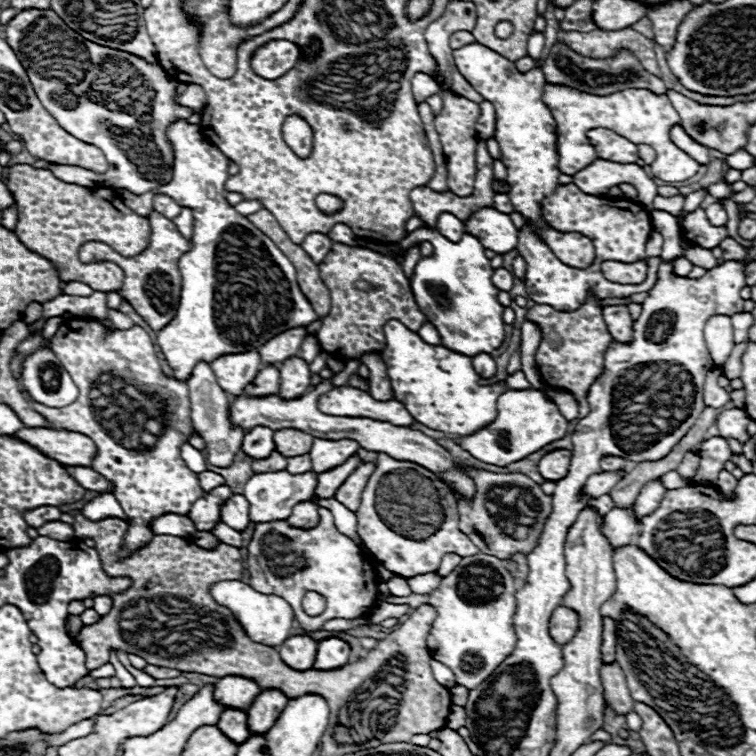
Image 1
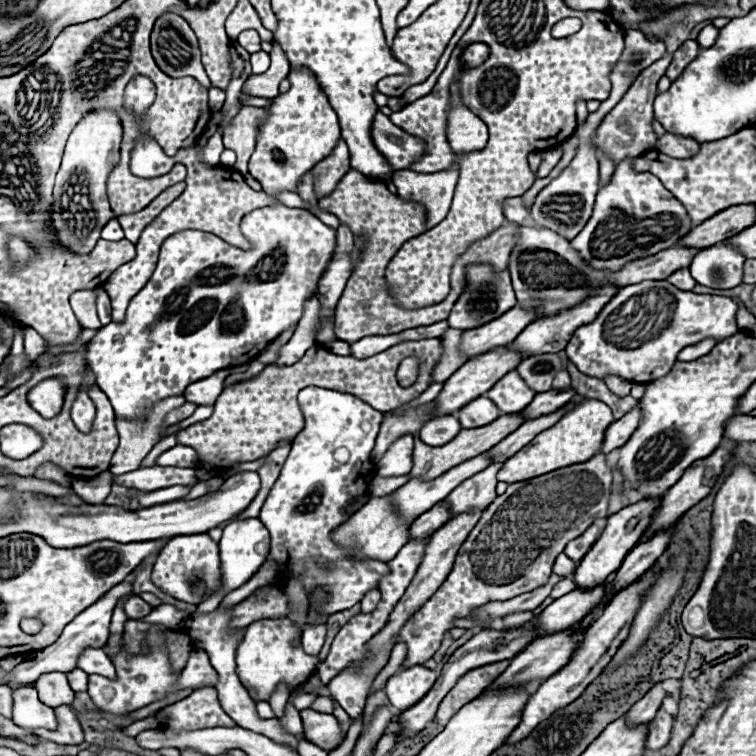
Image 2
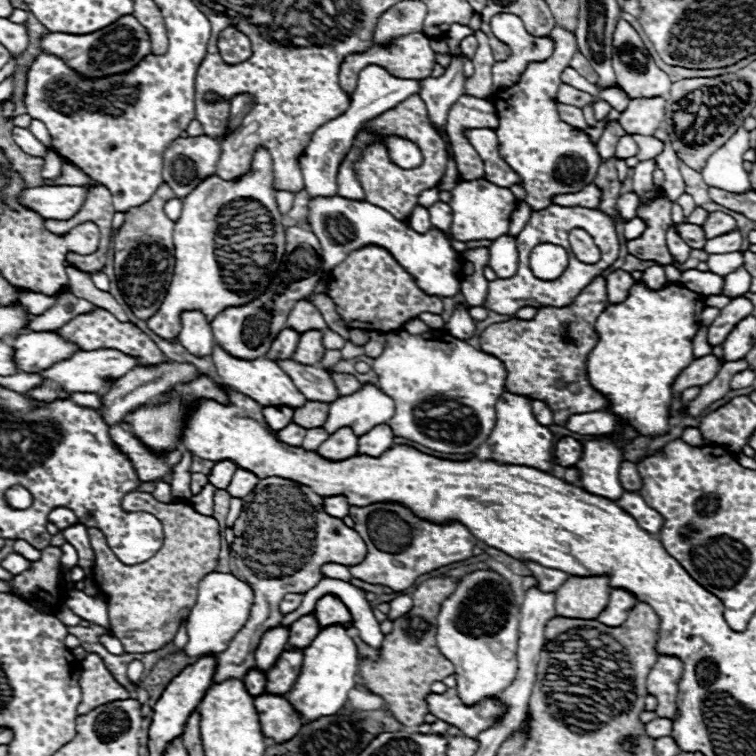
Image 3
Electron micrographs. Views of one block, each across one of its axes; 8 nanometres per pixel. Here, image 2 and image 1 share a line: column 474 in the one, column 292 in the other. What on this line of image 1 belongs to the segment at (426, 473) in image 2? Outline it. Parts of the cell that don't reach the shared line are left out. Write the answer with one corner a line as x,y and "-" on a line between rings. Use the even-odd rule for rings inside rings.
284,428
274,432
274,444
276,450
282,452
284,456
300,456
310,452
312,446
312,436
306,432
300,432
296,428

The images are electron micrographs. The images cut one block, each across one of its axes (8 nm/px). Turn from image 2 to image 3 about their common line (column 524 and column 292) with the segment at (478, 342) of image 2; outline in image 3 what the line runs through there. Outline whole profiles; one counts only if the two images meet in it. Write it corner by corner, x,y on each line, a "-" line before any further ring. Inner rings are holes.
300,300
292,308
292,312
288,316
288,326
294,328
294,330
298,330
300,334
306,332
306,330
310,330
310,328
312,330
326,330
328,328
326,322
324,322
324,318
322,318
322,314
318,312
318,308
310,300

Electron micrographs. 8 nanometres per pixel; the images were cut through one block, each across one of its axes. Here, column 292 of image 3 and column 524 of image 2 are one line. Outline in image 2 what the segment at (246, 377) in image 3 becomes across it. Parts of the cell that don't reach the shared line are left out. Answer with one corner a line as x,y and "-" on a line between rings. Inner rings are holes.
512,370
506,376
502,376
484,396
490,396
490,400
498,404
498,410
502,414
514,414
526,408
526,404
530,404
536,392
532,392
518,376
518,372

